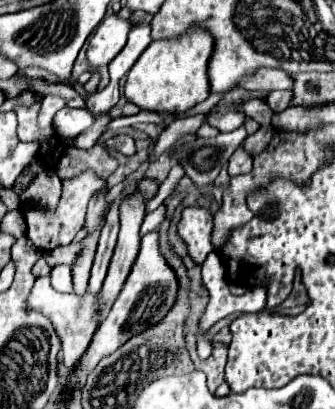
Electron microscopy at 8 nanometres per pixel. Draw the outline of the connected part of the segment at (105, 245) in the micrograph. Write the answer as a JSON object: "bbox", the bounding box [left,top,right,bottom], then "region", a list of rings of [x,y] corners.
{"bbox":[88,198,122,294],"region":[[[122,198],[114,200],[114,206],[112,206],[108,218],[106,218],[106,226],[102,228],[102,234],[100,234],[100,242],[98,242],[98,248],[96,248],[96,258],[94,258],[94,266],[92,266],[92,274],[90,274],[90,284],[88,284],[90,294],[98,294],[100,288],[102,288],[102,282],[106,278],[106,270],[108,270],[108,264],[110,264],[110,258],[112,258],[116,238],[118,238],[118,228],[120,228],[120,222],[118,222],[120,200]]]}

